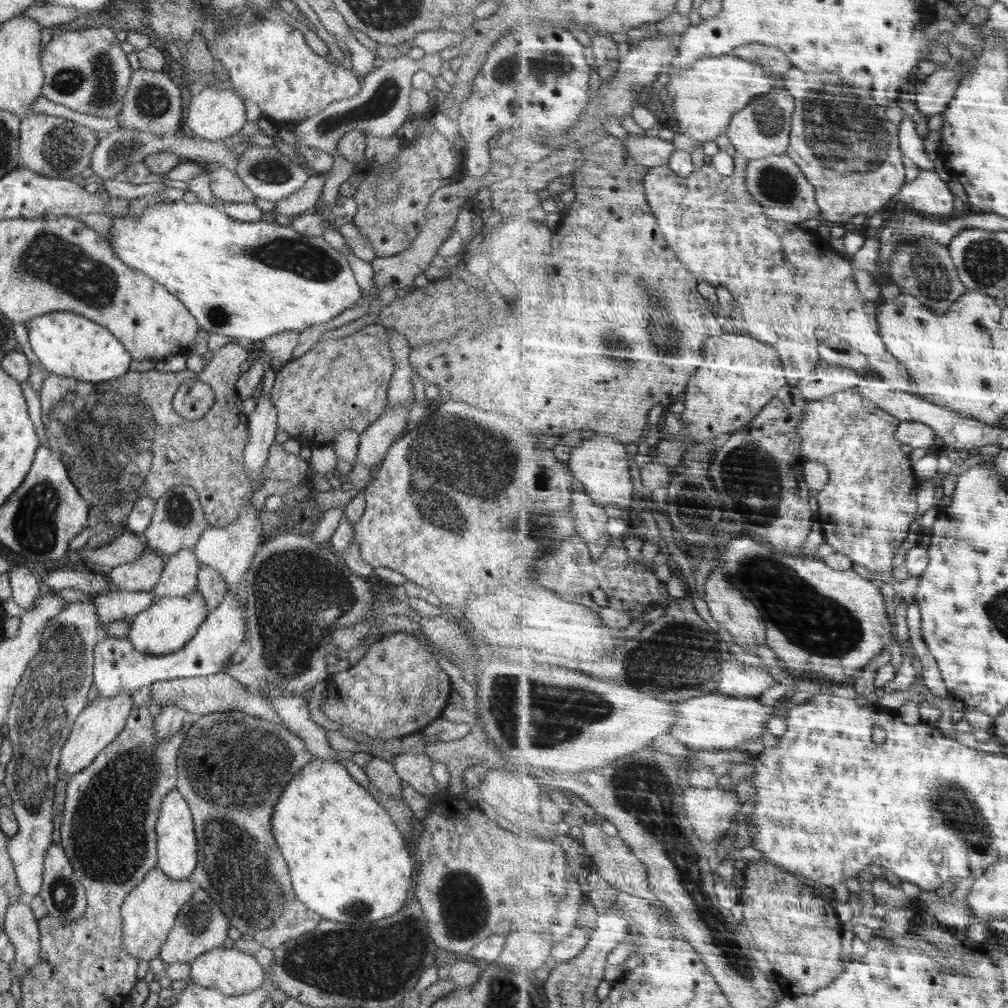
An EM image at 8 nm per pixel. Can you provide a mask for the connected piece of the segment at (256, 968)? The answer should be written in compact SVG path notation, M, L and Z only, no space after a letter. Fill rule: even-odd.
M234 946L229 949L220 947L200 953L200 956L190 963L192 982L204 988L218 989L228 996L238 996L255 991L264 983L265 976L266 970L252 955L246 954Z

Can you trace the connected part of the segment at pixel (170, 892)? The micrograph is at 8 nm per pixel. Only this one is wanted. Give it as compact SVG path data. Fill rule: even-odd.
M154 868L142 879L142 882L128 892L128 897L121 907L122 940L124 952L136 960L154 960L160 958L160 950L168 932L172 930L176 916L194 895L194 884L191 880L172 880L160 870Z

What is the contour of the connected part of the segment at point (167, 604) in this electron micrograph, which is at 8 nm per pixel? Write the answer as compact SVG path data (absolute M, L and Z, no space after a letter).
M196 590L190 596L156 596L152 600L150 608L146 608L137 614L131 623L129 641L132 646L144 654L158 656L170 655L184 648L186 643L197 633L200 625L208 614L204 596Z

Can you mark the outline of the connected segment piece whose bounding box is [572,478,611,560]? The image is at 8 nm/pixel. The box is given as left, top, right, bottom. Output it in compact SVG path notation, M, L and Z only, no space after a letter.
M575 478L575 499L572 502L578 517L579 534L587 541L592 556L598 560L610 546L610 515L604 505L594 500L587 492L586 486Z

